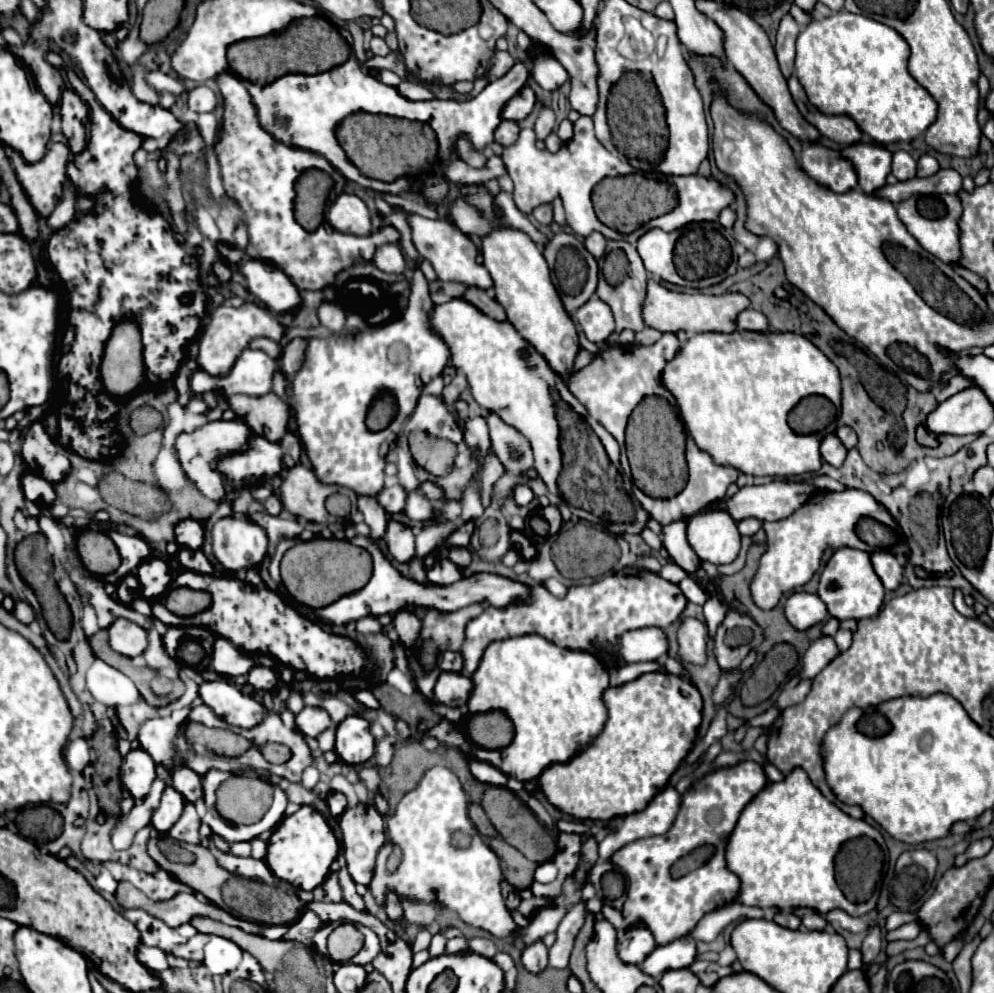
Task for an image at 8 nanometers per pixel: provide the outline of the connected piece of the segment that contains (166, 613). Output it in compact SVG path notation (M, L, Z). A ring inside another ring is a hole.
M153 601L151 603L152 616L162 621L167 626L190 626L196 625L196 617L180 617L170 612L163 602Z

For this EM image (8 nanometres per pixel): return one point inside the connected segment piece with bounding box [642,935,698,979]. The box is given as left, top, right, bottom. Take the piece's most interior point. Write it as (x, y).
(680, 953)

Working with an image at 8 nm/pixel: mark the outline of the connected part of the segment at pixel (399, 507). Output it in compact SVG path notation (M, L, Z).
M392 485L392 487L382 489L376 499L378 499L378 503L380 503L390 515L402 513L404 507L406 507L406 491L404 491L404 487L400 487L400 485Z

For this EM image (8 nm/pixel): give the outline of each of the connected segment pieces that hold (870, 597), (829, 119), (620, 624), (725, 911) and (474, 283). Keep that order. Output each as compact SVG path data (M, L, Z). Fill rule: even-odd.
M850 547L838 549L822 571L820 585L818 585L818 597L826 603L828 613L836 619L874 617L884 603L884 587L872 569L870 555L866 551L858 551Z
M792 75L788 79L788 87L790 87L792 99L794 99L796 107L800 109L802 117L808 123L812 123L824 137L828 137L830 141L834 141L838 145L854 145L862 139L864 133L860 131L860 127L856 127L856 121L852 117L848 117L848 115L824 115L812 103L808 103L804 87L796 79L796 75Z
M646 569L638 571L636 575L624 571L612 573L588 587L570 587L566 597L556 597L544 585L536 583L532 585L530 599L510 603L508 607L490 605L484 609L482 615L478 615L466 625L466 641L460 651L464 657L462 673L470 677L476 671L484 649L492 641L530 633L536 633L564 649L598 653L602 663L608 669L614 669L620 665L616 643L620 635L624 635L624 631L642 627L668 627L682 615L686 603L688 601L676 583L670 583L658 573Z
M734 901L734 903L730 903L730 905L724 905L724 907L720 907L720 909L716 909L716 911L712 911L712 913L708 913L708 915L704 915L702 919L700 919L700 923L696 925L696 929L690 933L696 941L706 941L706 943L710 943L710 941L714 941L720 933L722 933L722 929L726 927L726 925L730 925L732 921L738 921L738 919L762 919L766 913L764 913L764 909L760 909L760 907L748 907L748 905L744 905L744 903L740 903L740 901Z
M410 215L410 227L412 227L412 243L418 249L418 253L428 259L438 275L440 281L458 281L468 287L480 287L490 289L492 277L488 275L488 269L484 265L476 263L476 247L474 243L450 221L438 221L438 219L424 219L420 215Z

